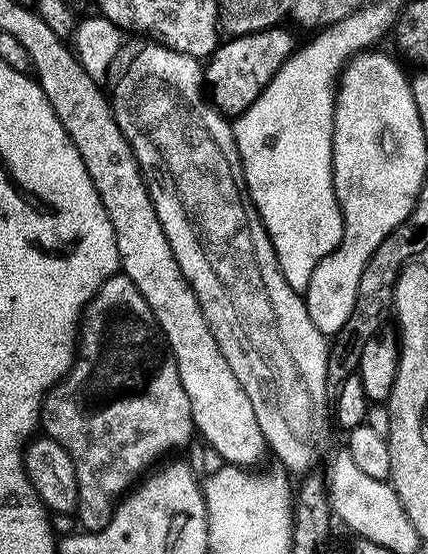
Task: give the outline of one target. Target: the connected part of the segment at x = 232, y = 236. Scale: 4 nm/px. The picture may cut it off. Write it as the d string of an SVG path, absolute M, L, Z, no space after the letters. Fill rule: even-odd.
M147 41L143 48L135 55L131 68L127 71L127 80L119 87L119 95L112 94L111 112L115 115L117 125L121 133L129 141L129 145L135 154L135 160L139 162L139 170L143 173L143 180L149 185L153 209L157 209L157 221L161 221L161 229L165 229L165 237L169 237L169 249L173 249L173 257L177 257L177 265L181 265L181 273L185 281L193 289L197 301L201 305L201 313L205 313L205 321L209 321L209 329L221 349L225 353L225 361L229 361L229 369L241 381L241 389L249 393L249 401L253 401L253 413L257 413L257 425L261 425L261 433L265 437L270 454L276 455L282 466L288 472L303 471L319 455L323 442L327 439L327 419L329 423L329 388L327 386L327 348L328 336L322 335L313 325L313 317L309 317L306 298L300 292L294 291L285 281L285 277L279 268L279 262L275 256L275 250L271 244L269 233L265 225L255 212L255 206L249 202L249 196L245 190L243 181L243 162L239 156L239 150L235 144L235 129L229 122L228 116L221 114L214 107L210 98L205 94L203 82L203 67L200 60L189 57L180 51L174 51L171 47L164 46L158 41Z

